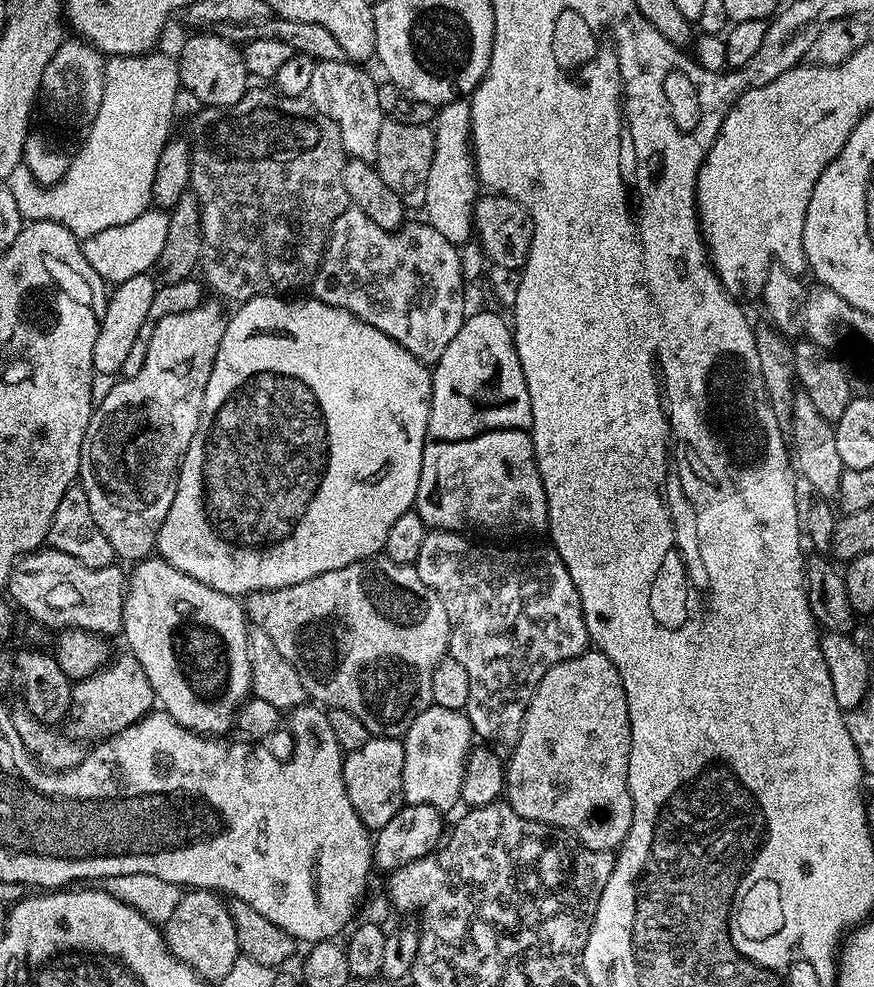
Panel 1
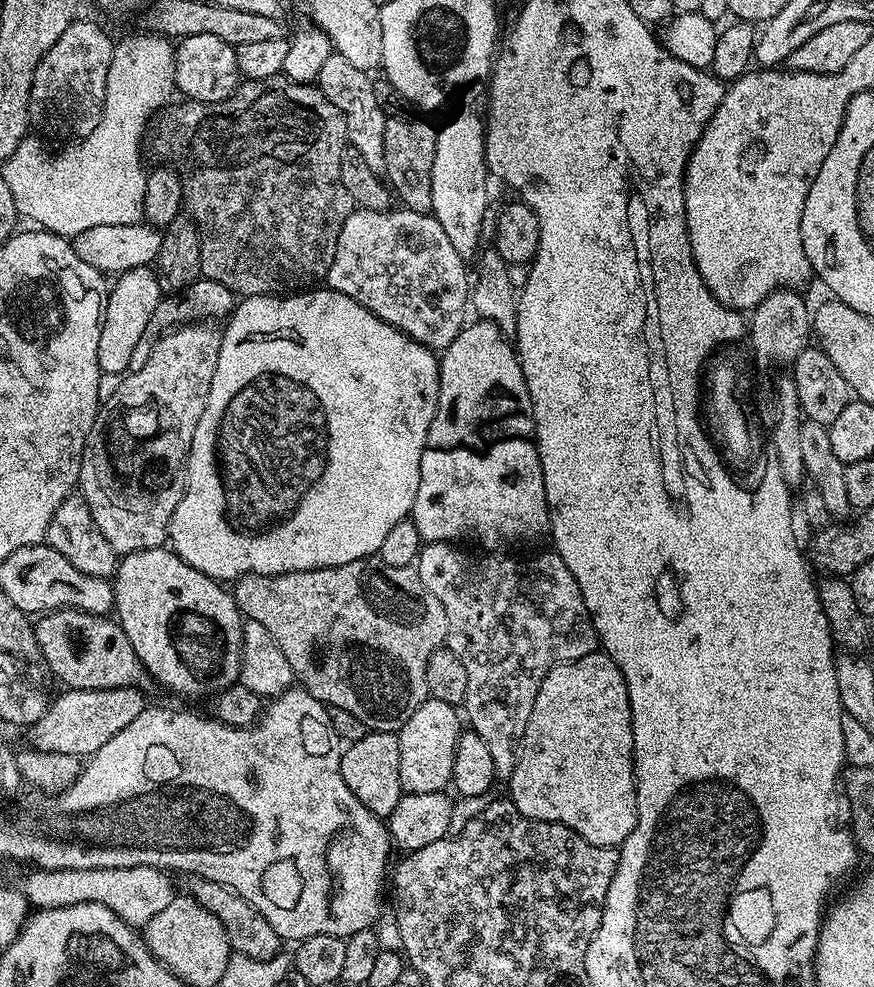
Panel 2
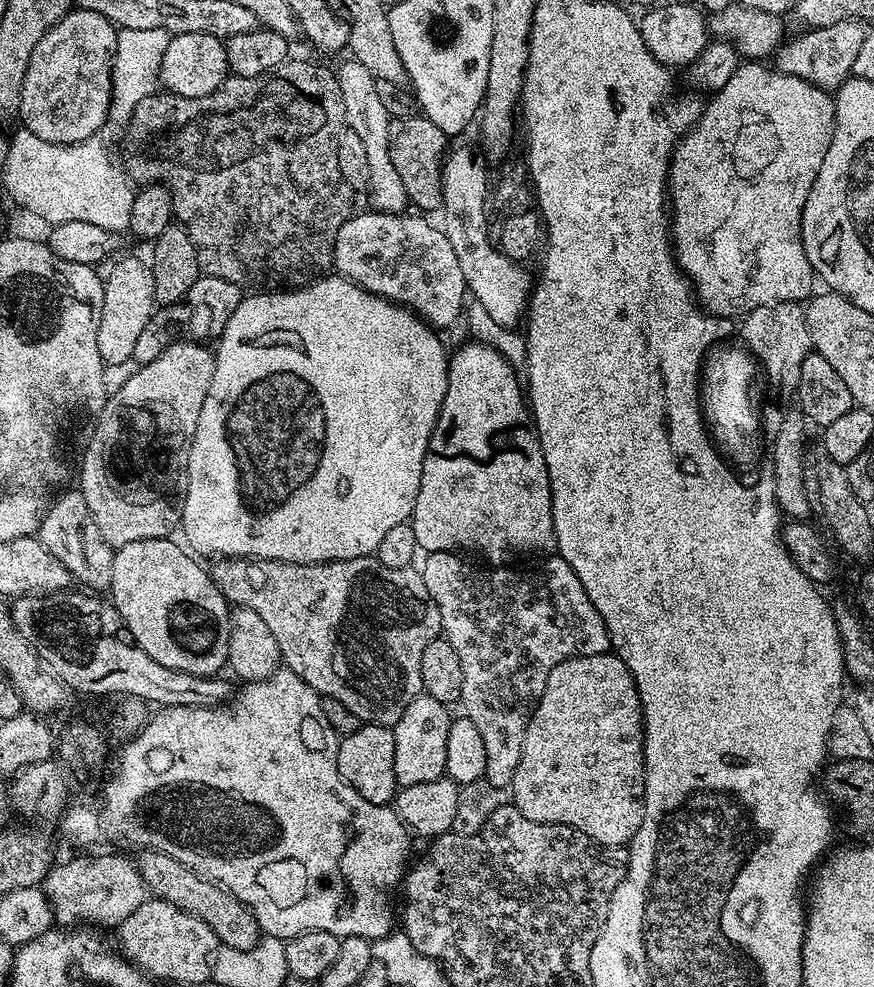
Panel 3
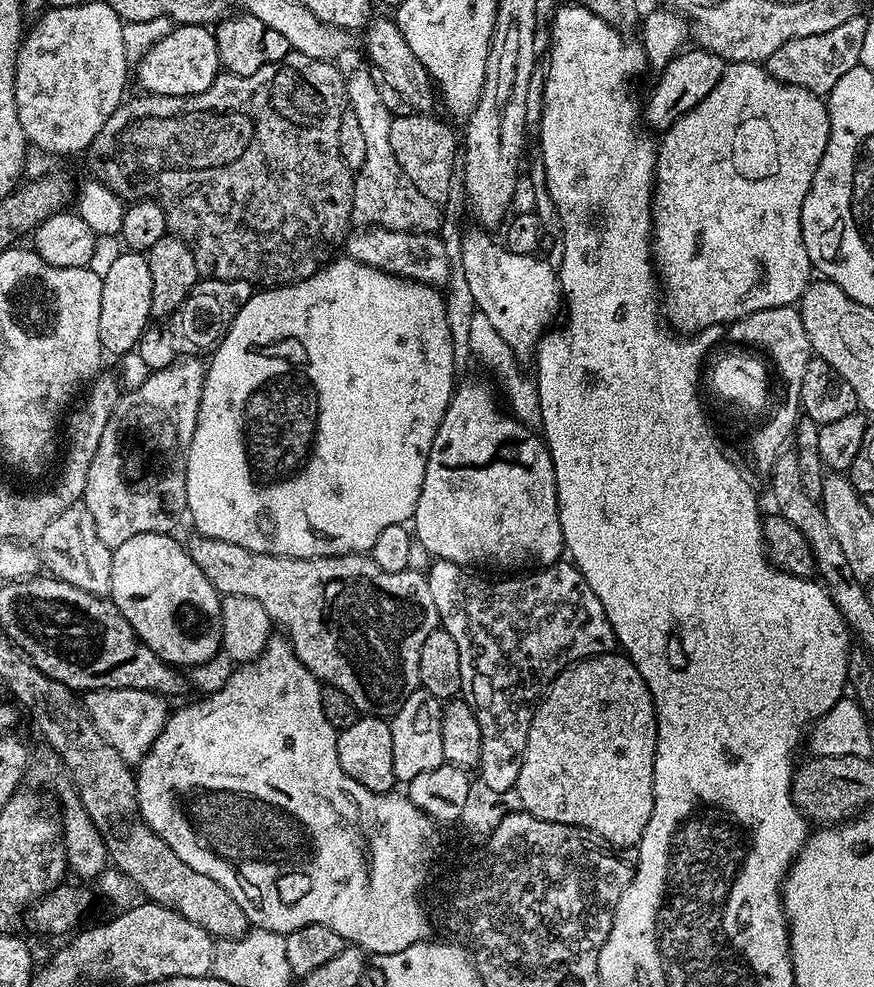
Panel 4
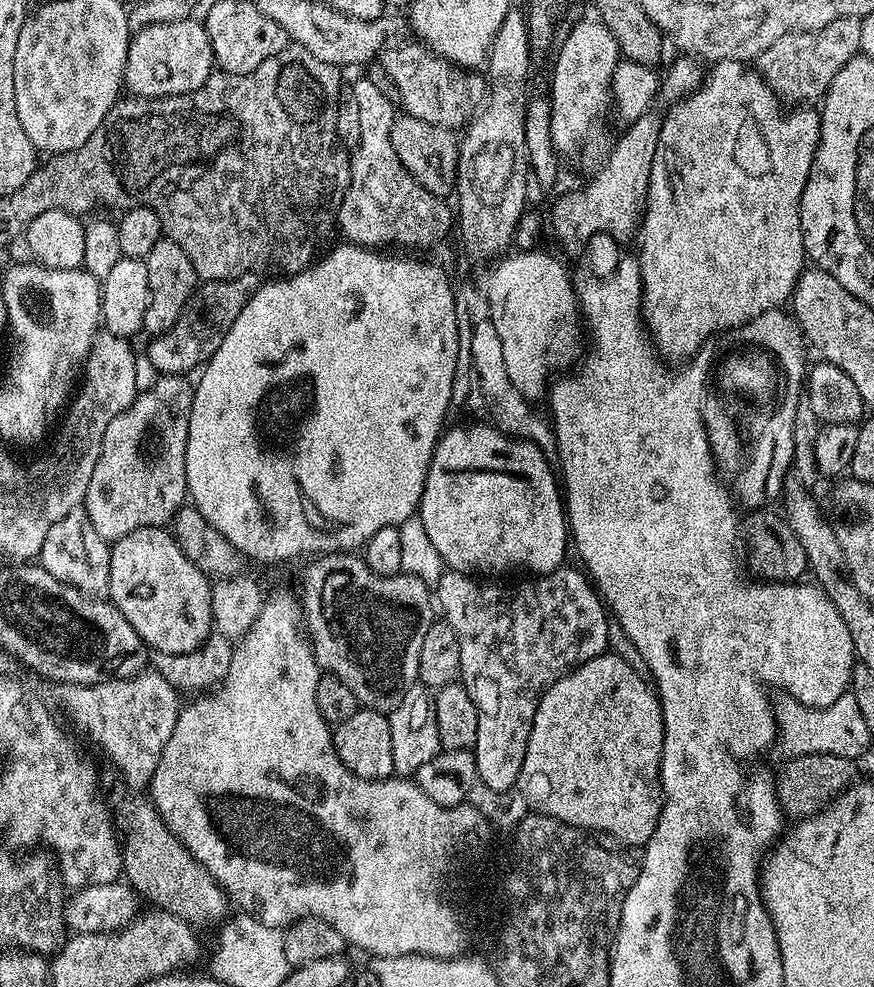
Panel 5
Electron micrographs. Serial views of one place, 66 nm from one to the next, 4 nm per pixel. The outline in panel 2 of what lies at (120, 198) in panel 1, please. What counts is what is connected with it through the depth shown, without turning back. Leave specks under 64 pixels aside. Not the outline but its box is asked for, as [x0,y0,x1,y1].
[2,34,177,238]

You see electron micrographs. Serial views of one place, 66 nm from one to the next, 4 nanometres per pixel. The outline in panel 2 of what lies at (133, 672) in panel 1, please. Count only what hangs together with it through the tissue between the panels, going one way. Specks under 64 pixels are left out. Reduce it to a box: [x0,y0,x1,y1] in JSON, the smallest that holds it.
[31,687,146,758]

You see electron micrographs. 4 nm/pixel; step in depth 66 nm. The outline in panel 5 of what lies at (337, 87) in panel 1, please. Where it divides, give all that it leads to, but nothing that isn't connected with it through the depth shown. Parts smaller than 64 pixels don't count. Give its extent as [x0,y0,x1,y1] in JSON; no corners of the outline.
[336,78,454,249]

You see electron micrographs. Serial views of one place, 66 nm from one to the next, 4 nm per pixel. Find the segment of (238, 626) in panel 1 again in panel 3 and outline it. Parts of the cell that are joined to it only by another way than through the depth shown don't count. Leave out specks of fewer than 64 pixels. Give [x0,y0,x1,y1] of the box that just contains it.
[110,538,232,678]

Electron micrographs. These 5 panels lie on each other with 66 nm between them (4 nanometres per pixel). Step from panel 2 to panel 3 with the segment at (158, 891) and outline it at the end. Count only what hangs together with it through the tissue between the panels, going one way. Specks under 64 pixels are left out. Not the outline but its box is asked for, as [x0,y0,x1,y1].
[42,854,148,928]

